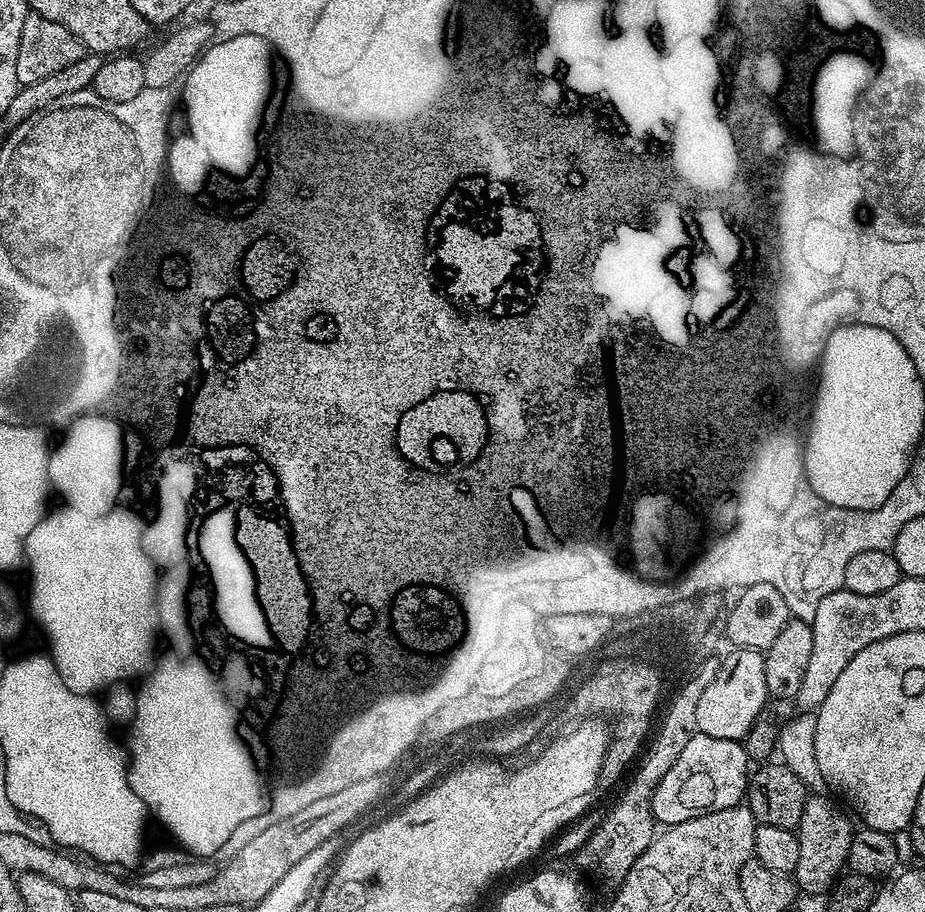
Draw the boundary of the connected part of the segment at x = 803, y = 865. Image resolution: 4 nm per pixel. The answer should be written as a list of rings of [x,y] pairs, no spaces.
[[[820,794],[809,795],[806,806],[802,806],[800,825],[794,829],[798,838],[798,866],[794,879],[801,893],[821,892],[824,894],[845,871],[854,825],[848,821],[849,813],[835,799],[827,800],[824,796],[816,795]]]

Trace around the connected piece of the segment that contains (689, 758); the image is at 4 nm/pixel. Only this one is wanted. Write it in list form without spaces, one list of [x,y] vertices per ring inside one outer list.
[[[697,734],[686,742],[666,778],[658,782],[652,795],[652,814],[661,825],[667,826],[737,807],[745,799],[749,775],[750,761],[741,741]]]

